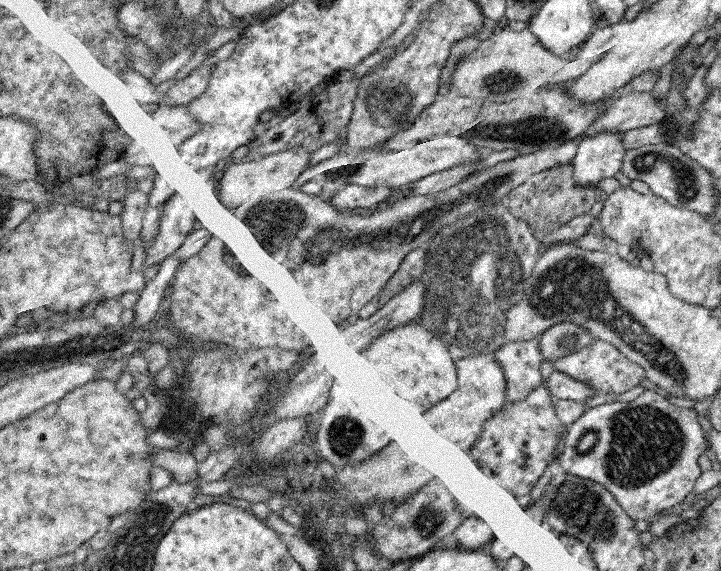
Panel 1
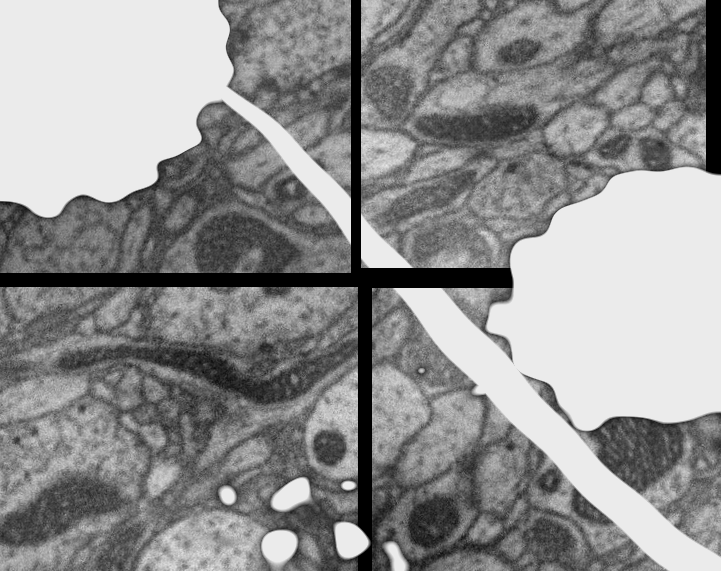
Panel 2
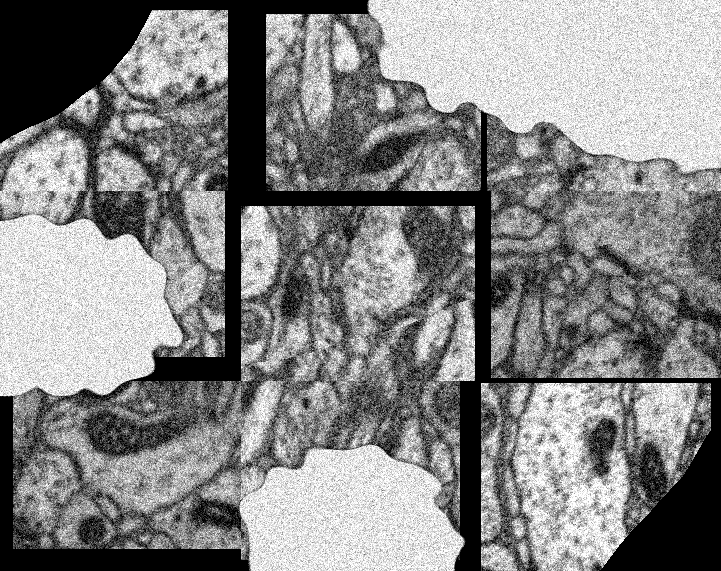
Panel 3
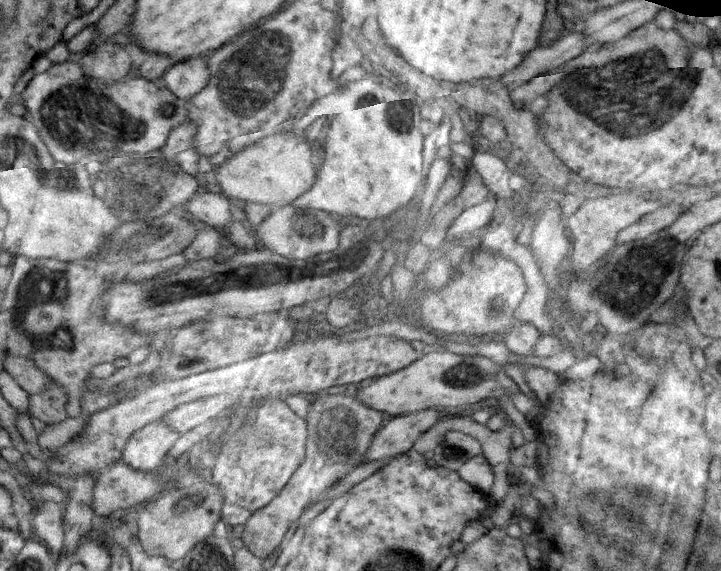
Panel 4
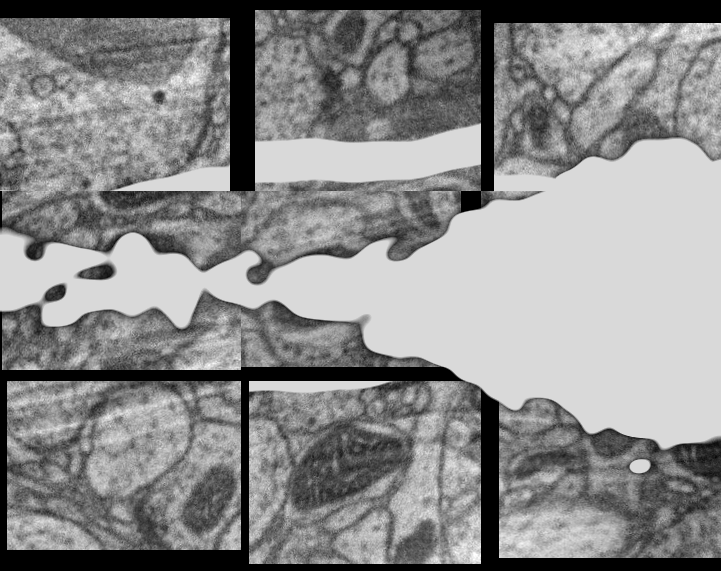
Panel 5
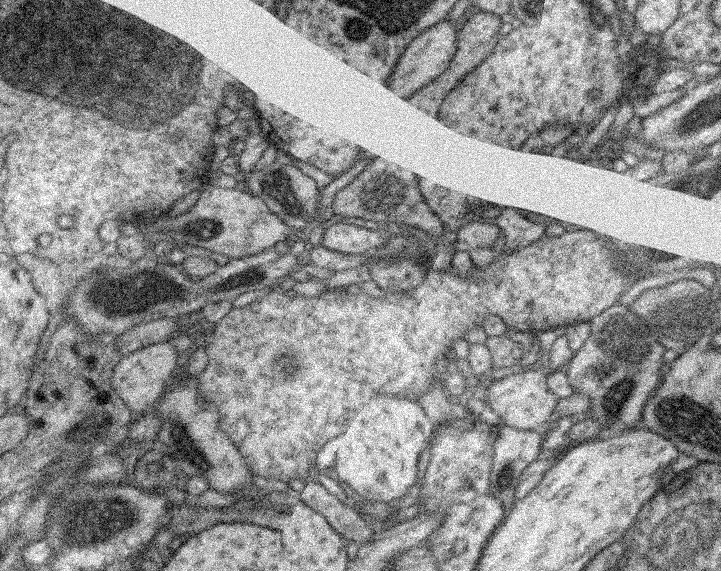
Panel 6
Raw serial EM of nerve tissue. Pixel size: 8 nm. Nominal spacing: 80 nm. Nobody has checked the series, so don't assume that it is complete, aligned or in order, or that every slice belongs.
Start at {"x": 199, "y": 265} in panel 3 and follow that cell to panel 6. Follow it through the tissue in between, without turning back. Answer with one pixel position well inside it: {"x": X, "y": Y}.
{"x": 522, "y": 401}

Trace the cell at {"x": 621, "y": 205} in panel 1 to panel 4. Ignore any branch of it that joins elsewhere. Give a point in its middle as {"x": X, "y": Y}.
{"x": 52, "y": 312}

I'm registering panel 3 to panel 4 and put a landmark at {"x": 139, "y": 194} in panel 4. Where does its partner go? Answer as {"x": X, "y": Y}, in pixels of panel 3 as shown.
{"x": 172, "y": 387}

